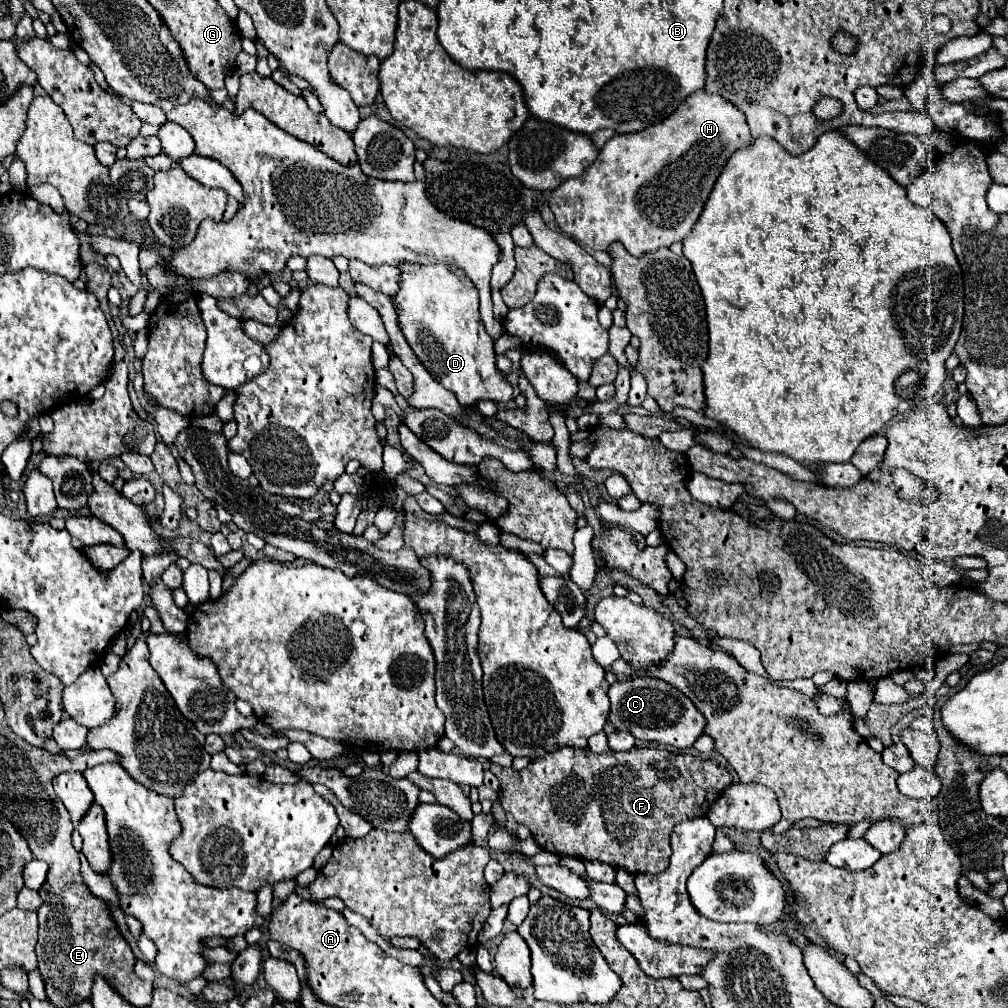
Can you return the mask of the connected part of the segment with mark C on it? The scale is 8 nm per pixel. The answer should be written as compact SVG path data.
M627 678L609 688L611 714L609 720L617 730L627 730L639 740L663 742L675 748L689 748L705 732L705 716L697 706L677 688L663 680L649 678Z

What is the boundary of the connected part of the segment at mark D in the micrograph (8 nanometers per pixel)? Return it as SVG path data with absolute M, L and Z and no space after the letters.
M401 262L399 266L399 292L393 296L393 304L397 308L397 322L407 338L407 344L419 358L419 362L427 368L429 374L435 376L447 390L451 390L461 406L473 406L477 400L511 400L513 388L507 380L501 378L495 366L495 350L493 338L487 334L485 324L479 316L479 300L477 288L473 282L461 272L461 268L445 266L445 264L417 264L417 262Z

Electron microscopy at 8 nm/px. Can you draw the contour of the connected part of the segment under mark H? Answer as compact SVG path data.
M697 90L695 96L689 96L663 122L641 132L615 134L601 148L597 160L585 170L585 176L565 180L561 188L551 192L549 206L559 228L581 246L603 250L613 242L621 242L633 256L641 256L649 250L669 248L673 242L681 242L685 236L689 236L725 160L735 150L749 144L749 140L751 134L743 112L721 96Z

